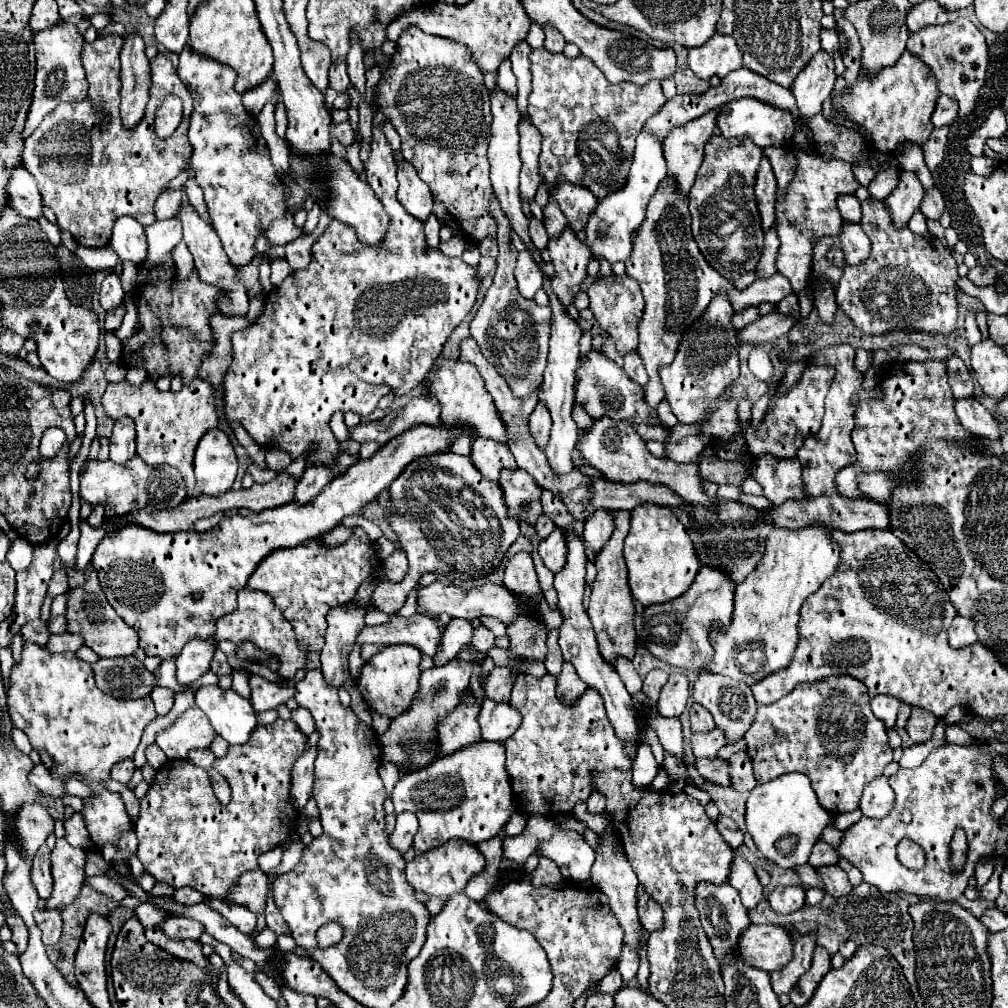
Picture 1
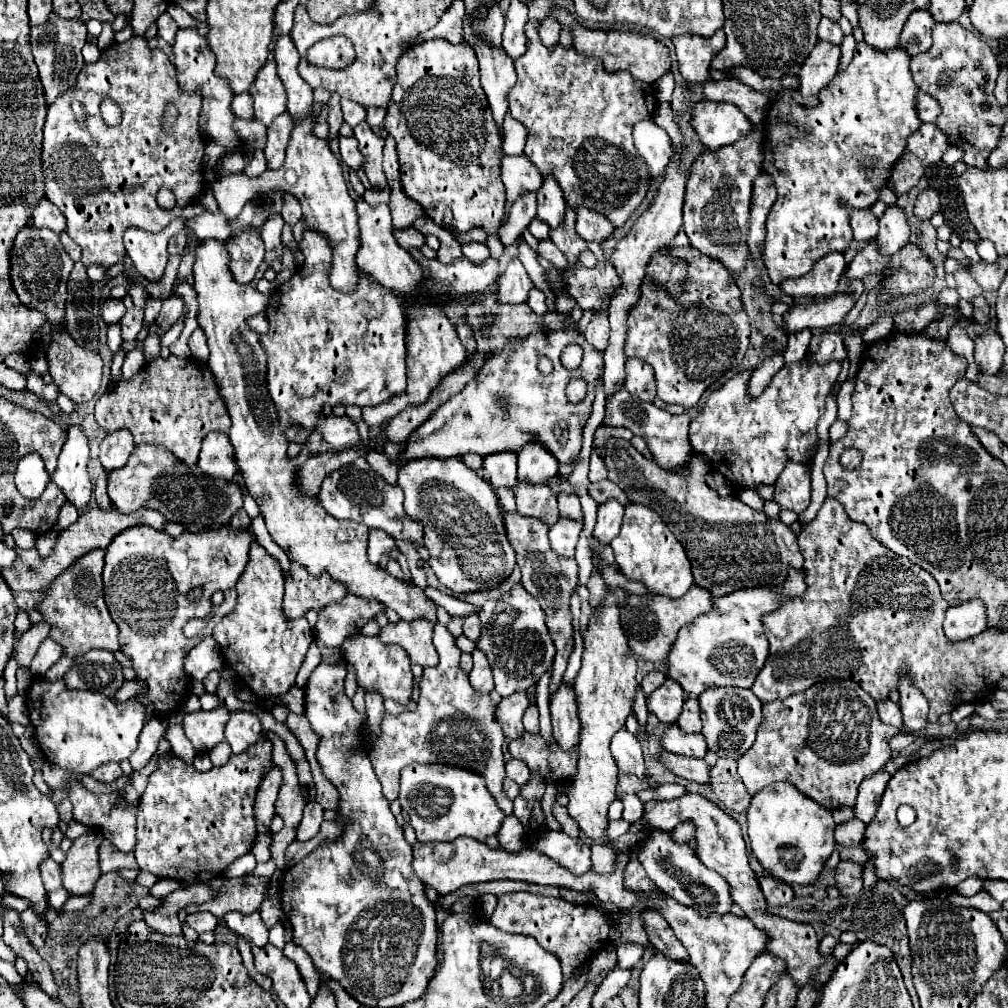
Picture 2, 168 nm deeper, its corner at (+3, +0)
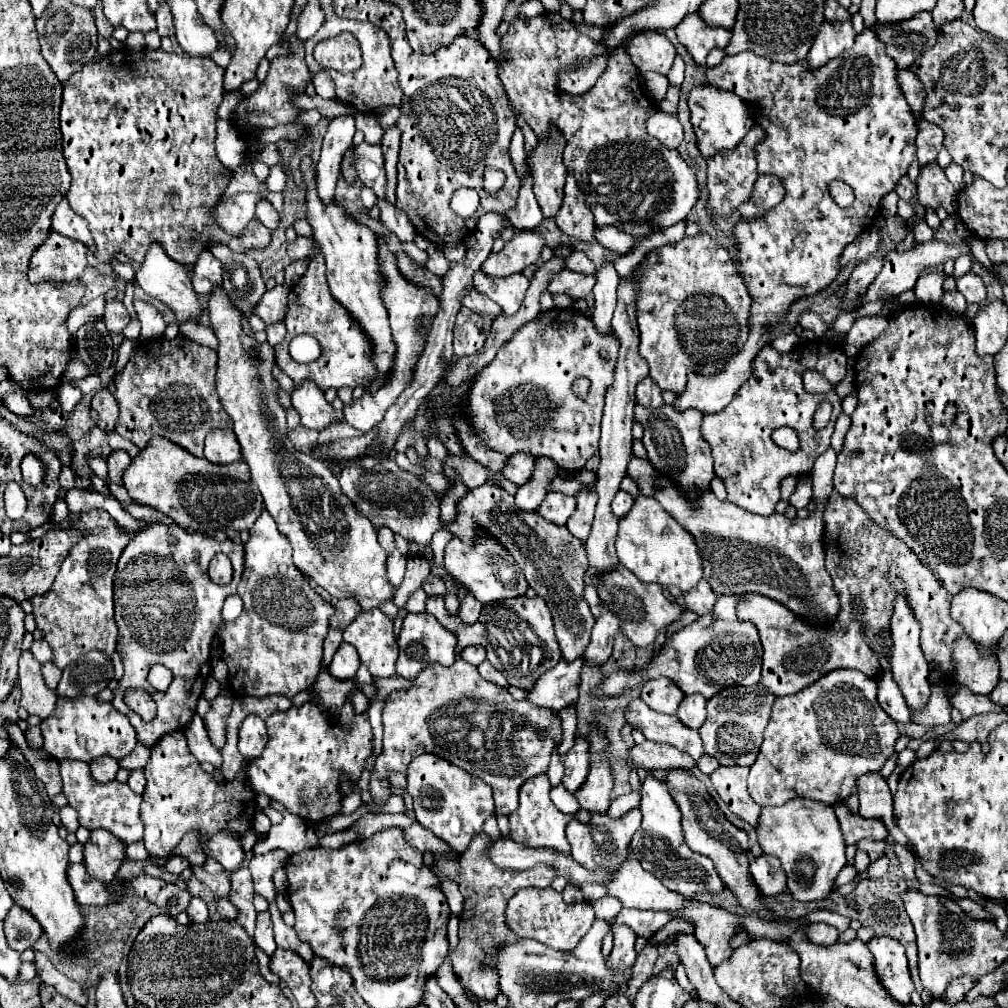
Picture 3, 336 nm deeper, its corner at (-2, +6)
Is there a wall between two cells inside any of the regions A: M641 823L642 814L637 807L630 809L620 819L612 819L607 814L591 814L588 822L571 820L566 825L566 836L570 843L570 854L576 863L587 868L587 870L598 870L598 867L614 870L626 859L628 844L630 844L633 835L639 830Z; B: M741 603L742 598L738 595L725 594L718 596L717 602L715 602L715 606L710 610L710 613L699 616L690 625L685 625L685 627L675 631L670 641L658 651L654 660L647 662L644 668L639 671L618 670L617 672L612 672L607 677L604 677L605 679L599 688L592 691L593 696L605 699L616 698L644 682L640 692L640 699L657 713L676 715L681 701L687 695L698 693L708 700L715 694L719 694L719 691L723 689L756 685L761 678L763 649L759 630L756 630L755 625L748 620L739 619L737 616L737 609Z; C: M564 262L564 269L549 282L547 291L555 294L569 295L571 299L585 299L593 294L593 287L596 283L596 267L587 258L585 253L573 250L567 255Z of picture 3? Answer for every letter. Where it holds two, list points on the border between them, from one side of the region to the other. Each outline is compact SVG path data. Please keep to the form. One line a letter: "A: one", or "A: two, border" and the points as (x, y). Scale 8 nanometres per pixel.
A: one
B: two, border (644, 682), (651, 678), (668, 677), (686, 695)
C: two, border (564, 268), (583, 273), (595, 272)

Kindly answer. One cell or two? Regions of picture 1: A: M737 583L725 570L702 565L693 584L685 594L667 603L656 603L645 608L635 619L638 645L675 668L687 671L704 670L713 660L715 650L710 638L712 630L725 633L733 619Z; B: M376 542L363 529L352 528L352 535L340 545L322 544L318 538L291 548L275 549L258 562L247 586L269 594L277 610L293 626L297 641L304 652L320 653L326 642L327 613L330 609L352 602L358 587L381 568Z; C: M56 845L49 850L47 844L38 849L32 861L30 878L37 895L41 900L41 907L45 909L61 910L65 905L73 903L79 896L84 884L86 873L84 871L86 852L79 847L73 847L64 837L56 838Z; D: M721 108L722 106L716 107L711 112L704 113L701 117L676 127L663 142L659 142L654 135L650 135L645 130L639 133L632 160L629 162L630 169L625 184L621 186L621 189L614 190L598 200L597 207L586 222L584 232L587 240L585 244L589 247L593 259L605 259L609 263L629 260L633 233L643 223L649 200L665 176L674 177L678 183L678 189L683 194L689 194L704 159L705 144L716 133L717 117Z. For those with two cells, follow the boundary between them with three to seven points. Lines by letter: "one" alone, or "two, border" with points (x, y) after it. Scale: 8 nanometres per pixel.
A: one
B: one
C: two, border (51, 850), (49, 859), (52, 889), (49, 895), (41, 901)
D: two, border (662, 142), (661, 151), (668, 175)

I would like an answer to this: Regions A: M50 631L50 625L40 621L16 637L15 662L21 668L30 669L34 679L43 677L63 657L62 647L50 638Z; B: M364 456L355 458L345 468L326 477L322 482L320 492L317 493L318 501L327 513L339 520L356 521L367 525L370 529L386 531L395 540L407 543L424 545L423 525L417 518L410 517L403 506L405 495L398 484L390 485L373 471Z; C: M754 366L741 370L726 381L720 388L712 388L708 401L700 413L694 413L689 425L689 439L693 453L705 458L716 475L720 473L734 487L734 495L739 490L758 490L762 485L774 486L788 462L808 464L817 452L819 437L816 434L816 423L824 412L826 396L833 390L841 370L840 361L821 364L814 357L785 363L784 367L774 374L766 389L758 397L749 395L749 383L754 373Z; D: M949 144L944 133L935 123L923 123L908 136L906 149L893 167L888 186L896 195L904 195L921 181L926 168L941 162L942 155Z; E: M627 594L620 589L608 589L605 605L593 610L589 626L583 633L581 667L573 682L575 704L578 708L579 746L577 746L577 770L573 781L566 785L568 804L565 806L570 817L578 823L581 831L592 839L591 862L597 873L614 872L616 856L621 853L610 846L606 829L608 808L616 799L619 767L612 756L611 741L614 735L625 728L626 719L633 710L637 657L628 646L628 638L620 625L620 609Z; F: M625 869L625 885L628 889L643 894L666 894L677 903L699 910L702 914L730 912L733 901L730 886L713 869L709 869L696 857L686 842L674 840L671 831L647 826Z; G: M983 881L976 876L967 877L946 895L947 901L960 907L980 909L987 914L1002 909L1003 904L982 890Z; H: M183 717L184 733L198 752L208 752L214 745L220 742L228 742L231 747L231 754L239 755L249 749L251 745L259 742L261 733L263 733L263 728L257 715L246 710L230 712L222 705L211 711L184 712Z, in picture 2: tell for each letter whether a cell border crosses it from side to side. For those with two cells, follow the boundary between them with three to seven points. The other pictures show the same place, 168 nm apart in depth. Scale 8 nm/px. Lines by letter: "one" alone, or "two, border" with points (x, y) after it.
A: two, border (49, 636), (37, 648), (30, 661), (29, 668)
B: one
C: one
D: one
E: one
F: two, border (636, 847), (637, 852), (635, 855), (644, 869), (645, 875), (662, 892)
G: two, border (981, 890), (971, 896), (954, 891)
H: two, border (231, 712), (224, 728), (225, 741)

